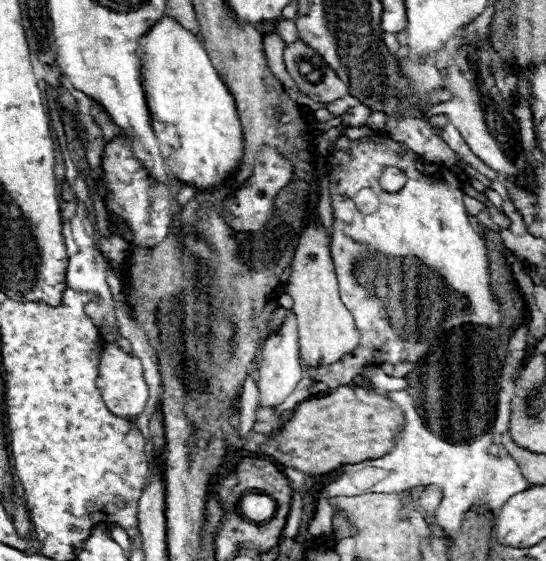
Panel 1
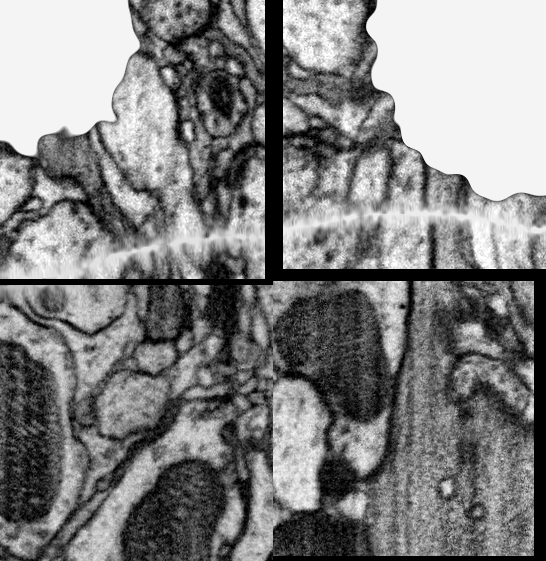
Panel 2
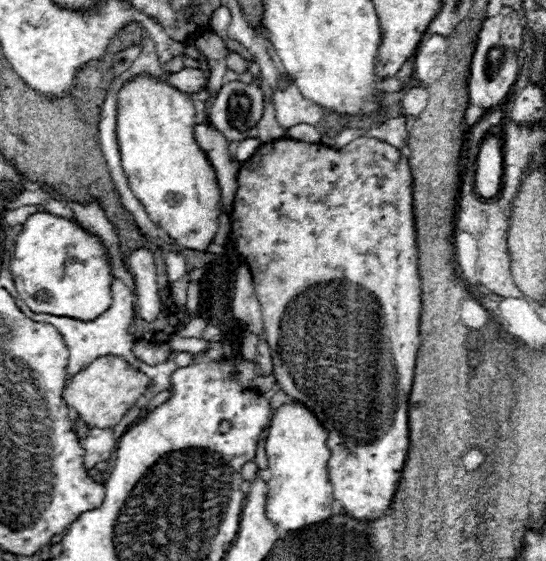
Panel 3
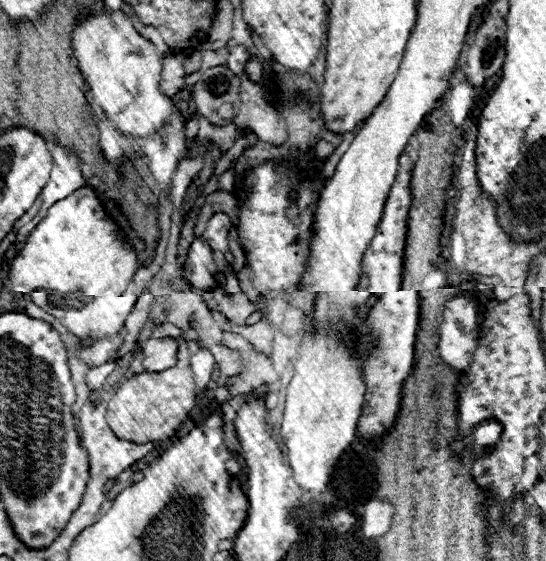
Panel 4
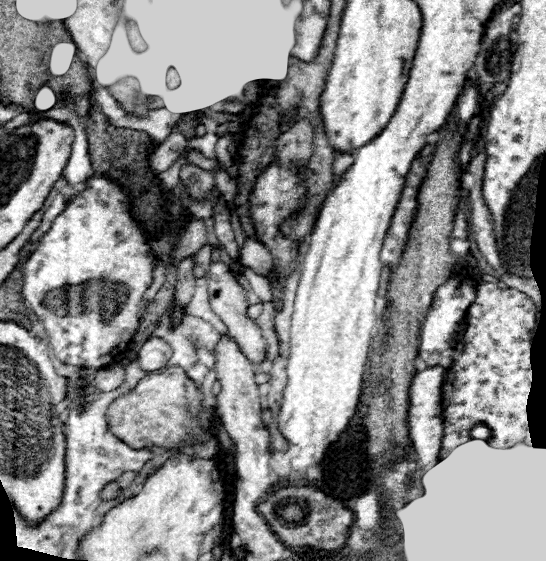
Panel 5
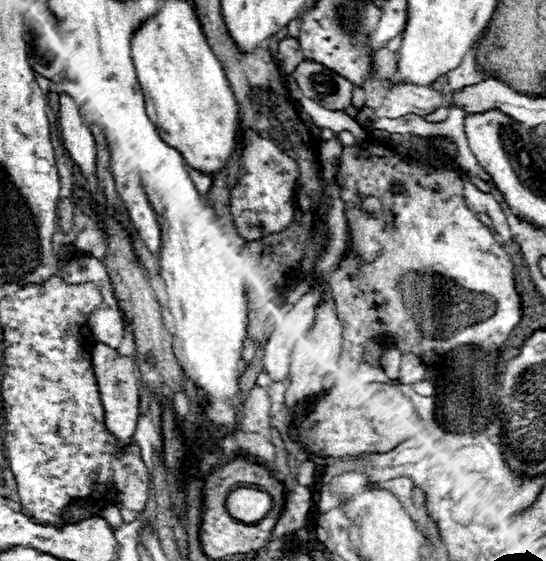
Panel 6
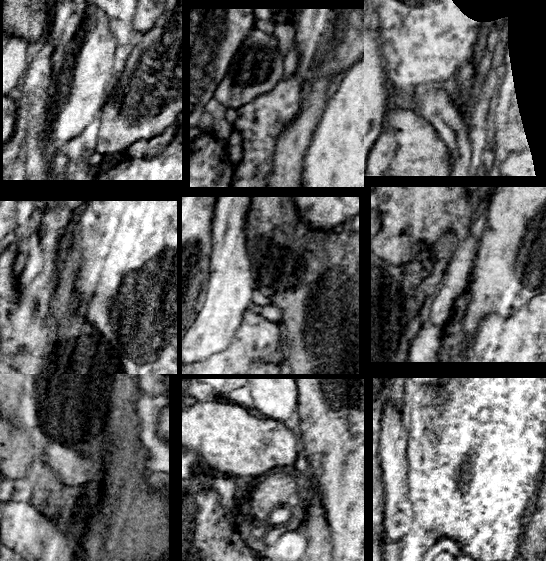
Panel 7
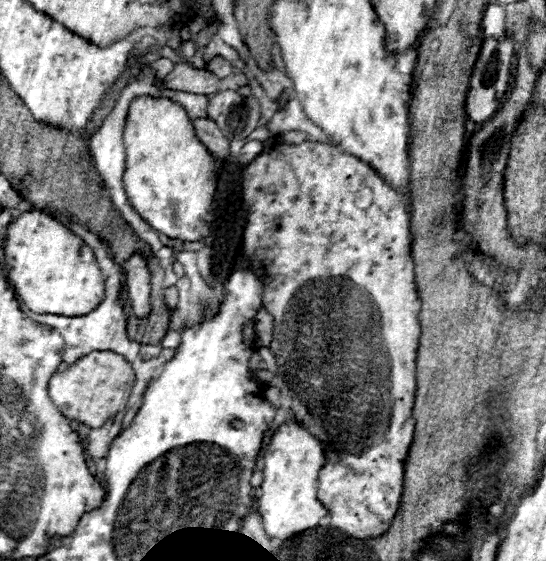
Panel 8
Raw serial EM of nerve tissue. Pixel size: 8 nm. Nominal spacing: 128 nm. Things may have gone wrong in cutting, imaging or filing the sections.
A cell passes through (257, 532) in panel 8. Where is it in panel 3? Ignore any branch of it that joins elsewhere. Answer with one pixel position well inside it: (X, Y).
(257, 536)

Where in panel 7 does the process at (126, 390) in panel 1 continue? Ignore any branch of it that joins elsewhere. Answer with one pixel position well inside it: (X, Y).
(424, 355)

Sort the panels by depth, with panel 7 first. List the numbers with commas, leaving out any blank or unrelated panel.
7, 1, 6, 5, 4, 2, 3, 8

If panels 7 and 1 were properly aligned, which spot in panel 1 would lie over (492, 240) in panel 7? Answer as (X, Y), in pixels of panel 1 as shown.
(60, 253)

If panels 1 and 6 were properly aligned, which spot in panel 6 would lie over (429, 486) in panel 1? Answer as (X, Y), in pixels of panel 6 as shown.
(425, 481)

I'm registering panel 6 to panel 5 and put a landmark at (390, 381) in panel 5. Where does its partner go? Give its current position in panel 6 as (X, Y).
(151, 376)

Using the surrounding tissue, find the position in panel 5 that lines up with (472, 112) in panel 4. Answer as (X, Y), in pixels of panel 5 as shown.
(481, 112)

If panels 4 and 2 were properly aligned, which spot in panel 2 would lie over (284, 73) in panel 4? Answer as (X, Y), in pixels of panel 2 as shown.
(297, 61)

